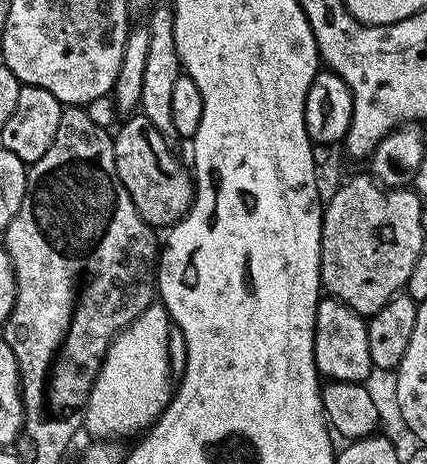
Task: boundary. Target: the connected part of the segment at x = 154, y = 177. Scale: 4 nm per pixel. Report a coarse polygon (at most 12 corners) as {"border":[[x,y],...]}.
{"border":[[139,113],[112,141],[118,177],[153,229],[192,208],[194,175]]}

